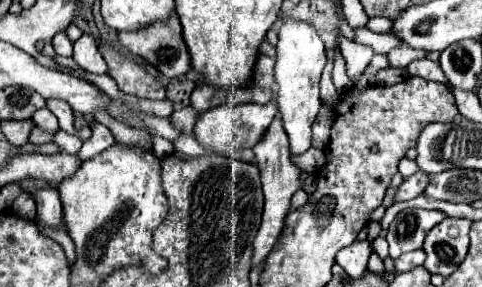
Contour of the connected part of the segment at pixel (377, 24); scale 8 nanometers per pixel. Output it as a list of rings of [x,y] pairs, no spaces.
[[[371,18],[367,28],[373,30],[373,32],[379,32],[379,34],[391,34],[391,26],[393,20],[387,20],[387,18]]]

